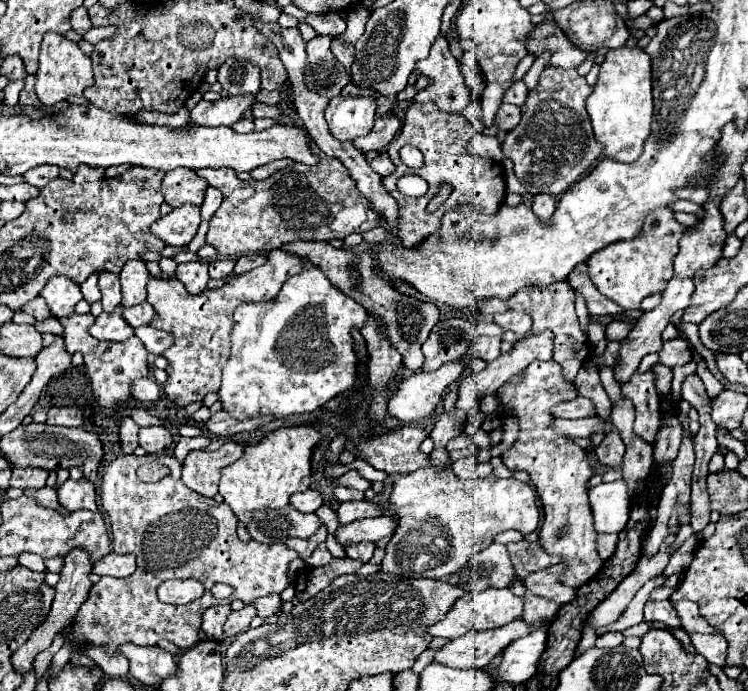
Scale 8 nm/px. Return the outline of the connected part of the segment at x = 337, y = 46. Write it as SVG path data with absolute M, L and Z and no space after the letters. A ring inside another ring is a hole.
M332 41L332 53L344 65L346 73L350 73L350 67L352 67L352 61L354 61L354 45L344 45L344 43L338 43L338 41Z

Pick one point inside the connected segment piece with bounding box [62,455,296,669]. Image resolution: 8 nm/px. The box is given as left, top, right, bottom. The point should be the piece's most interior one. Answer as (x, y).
(175, 533)

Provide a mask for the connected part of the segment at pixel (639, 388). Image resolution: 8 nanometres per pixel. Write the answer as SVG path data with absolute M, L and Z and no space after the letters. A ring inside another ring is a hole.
M648 369L646 373L634 373L630 381L624 381L622 391L628 399L632 399L636 409L634 429L644 441L654 443L658 425L660 425L660 399L656 393L656 375Z

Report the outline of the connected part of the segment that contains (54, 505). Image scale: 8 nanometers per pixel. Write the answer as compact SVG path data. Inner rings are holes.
M48 487L34 491L34 493L32 493L32 497L34 497L38 503L42 503L44 507L48 507L48 509L54 509L54 511L56 511L56 513L60 513L60 515L66 515L66 513L68 513L68 509L64 509L64 507L58 503L58 497L56 497L56 493L54 493L54 491L50 491Z

